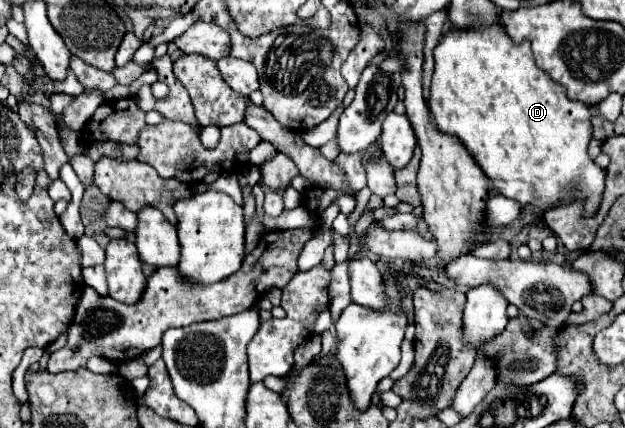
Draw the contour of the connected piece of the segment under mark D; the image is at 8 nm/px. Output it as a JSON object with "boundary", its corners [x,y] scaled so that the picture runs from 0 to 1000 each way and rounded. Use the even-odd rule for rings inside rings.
{"boundary":[[[803,61],[749,75],[720,70],[698,107],[694,140],[698,164],[691,182],[688,262],[710,313],[730,318],[746,341],[803,458],[826,467],[832,486],[851,481],[861,500],[886,491],[902,472],[931,467],[934,505],[954,500],[966,453],[970,397],[954,388],[941,364],[941,336],[947,327],[947,262],[938,243],[912,234],[896,196],[886,196],[870,164],[858,159],[845,98],[835,98],[832,107],[822,103]]]}

